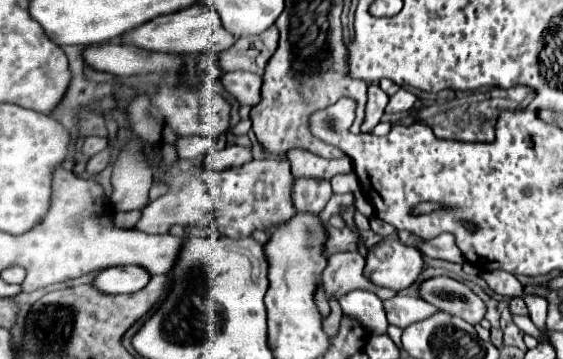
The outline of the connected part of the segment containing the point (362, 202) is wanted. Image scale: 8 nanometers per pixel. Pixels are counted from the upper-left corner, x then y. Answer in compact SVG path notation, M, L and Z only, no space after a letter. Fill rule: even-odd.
M360 191L354 193L354 205L359 212L369 219L375 215L373 204Z

